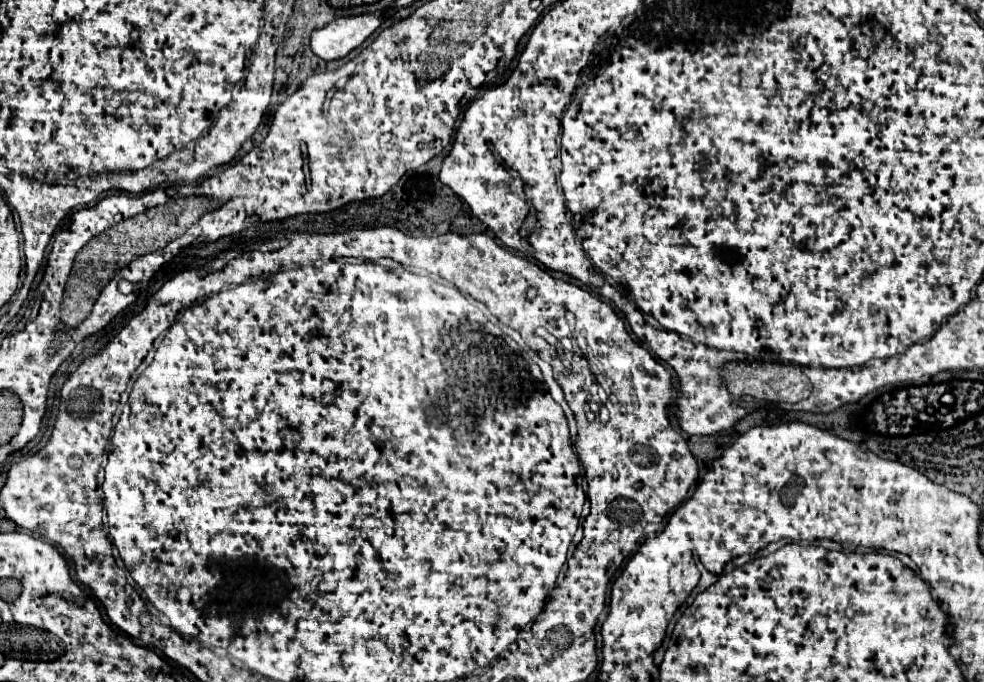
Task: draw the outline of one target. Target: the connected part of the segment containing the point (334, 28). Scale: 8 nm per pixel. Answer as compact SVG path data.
M379 14L337 18L323 30L315 30L311 34L311 50L325 62L345 58L351 50L361 46L379 26Z

